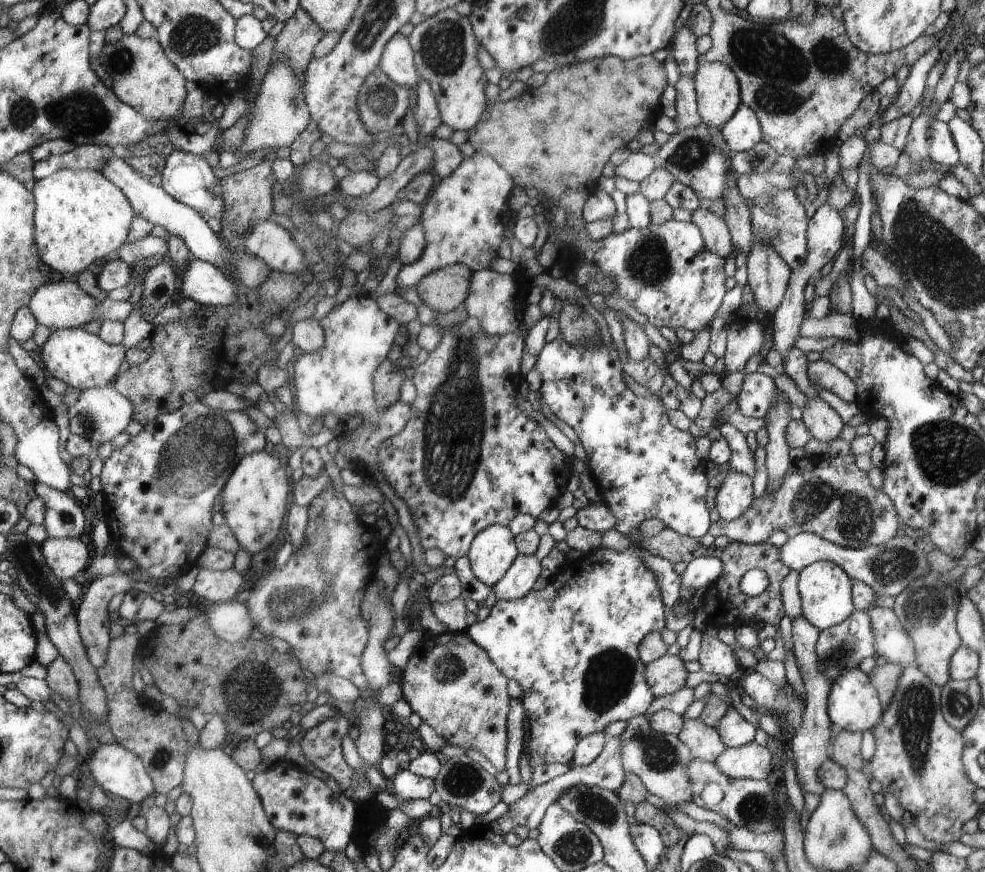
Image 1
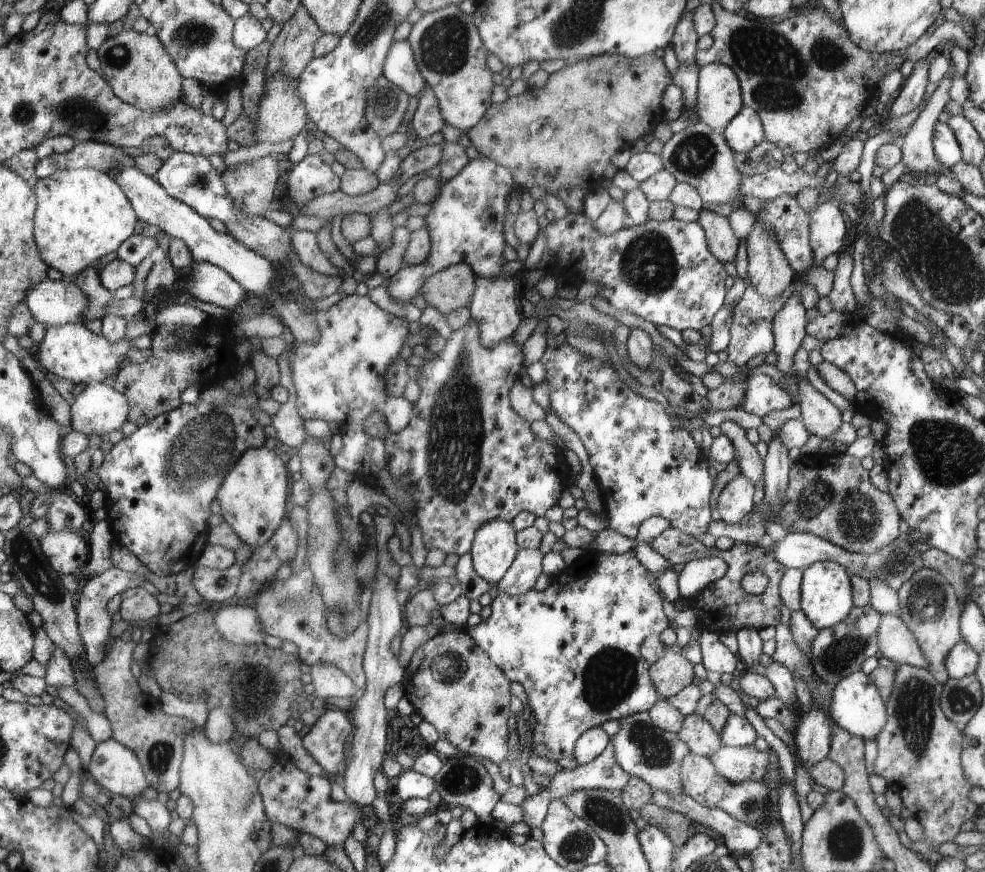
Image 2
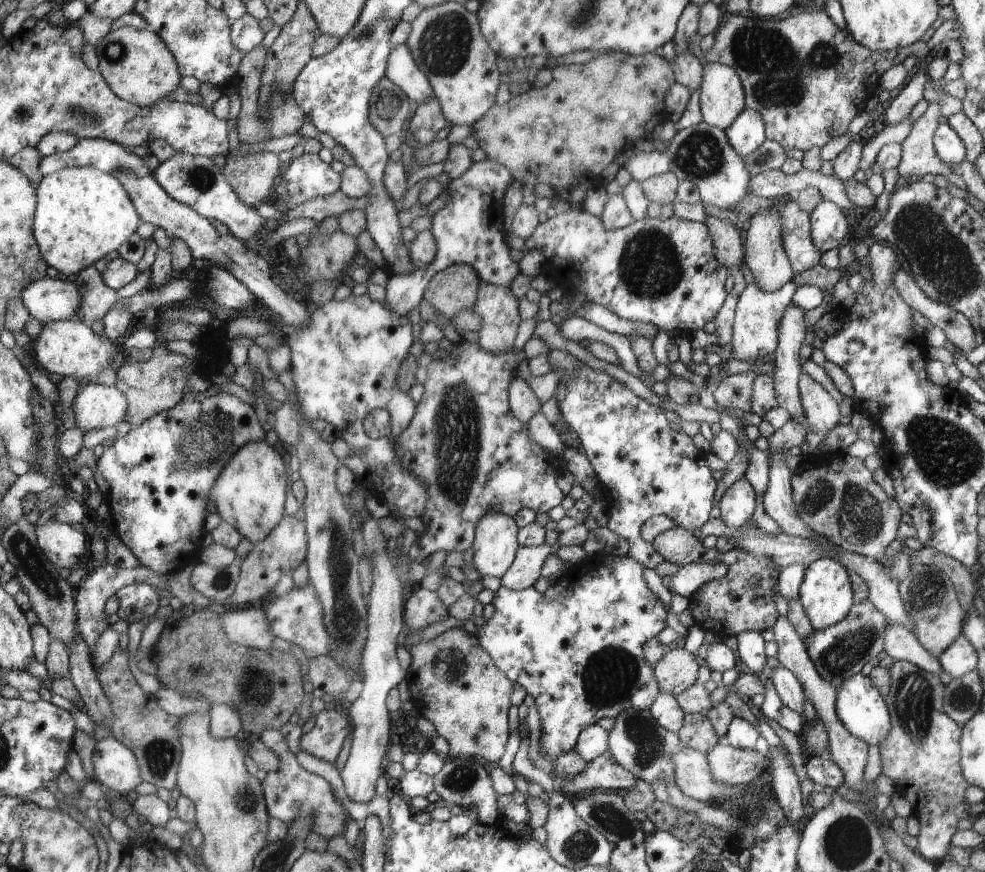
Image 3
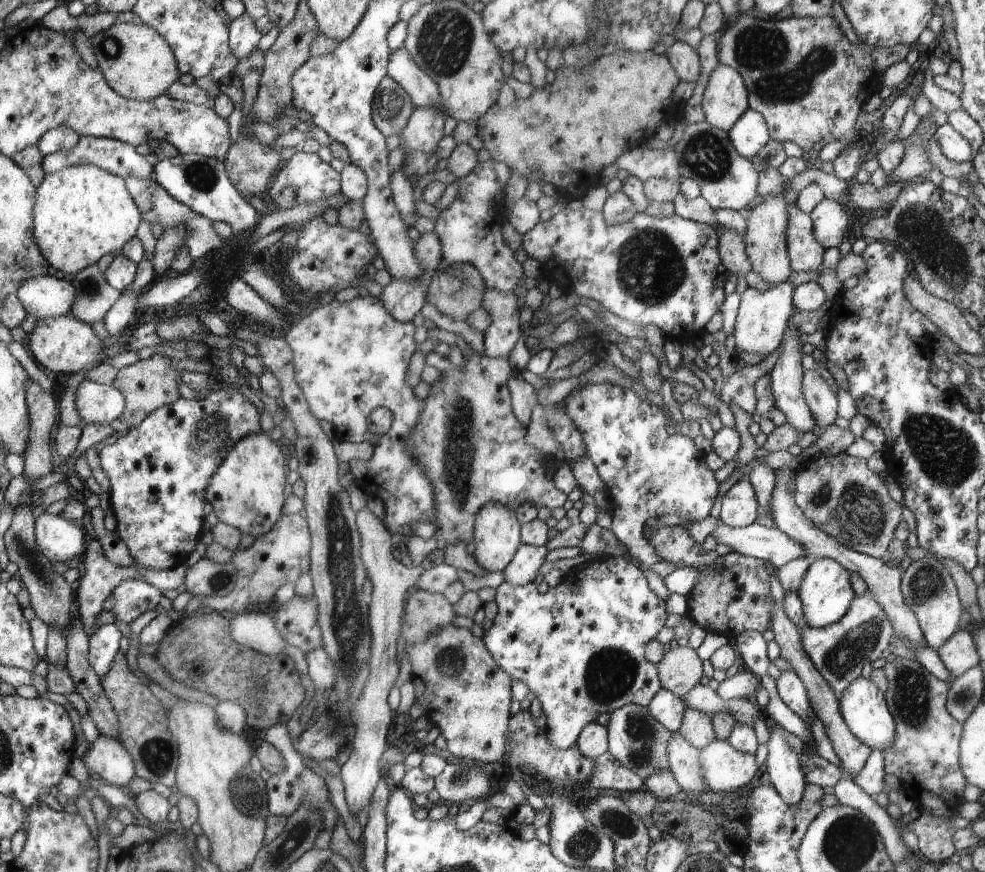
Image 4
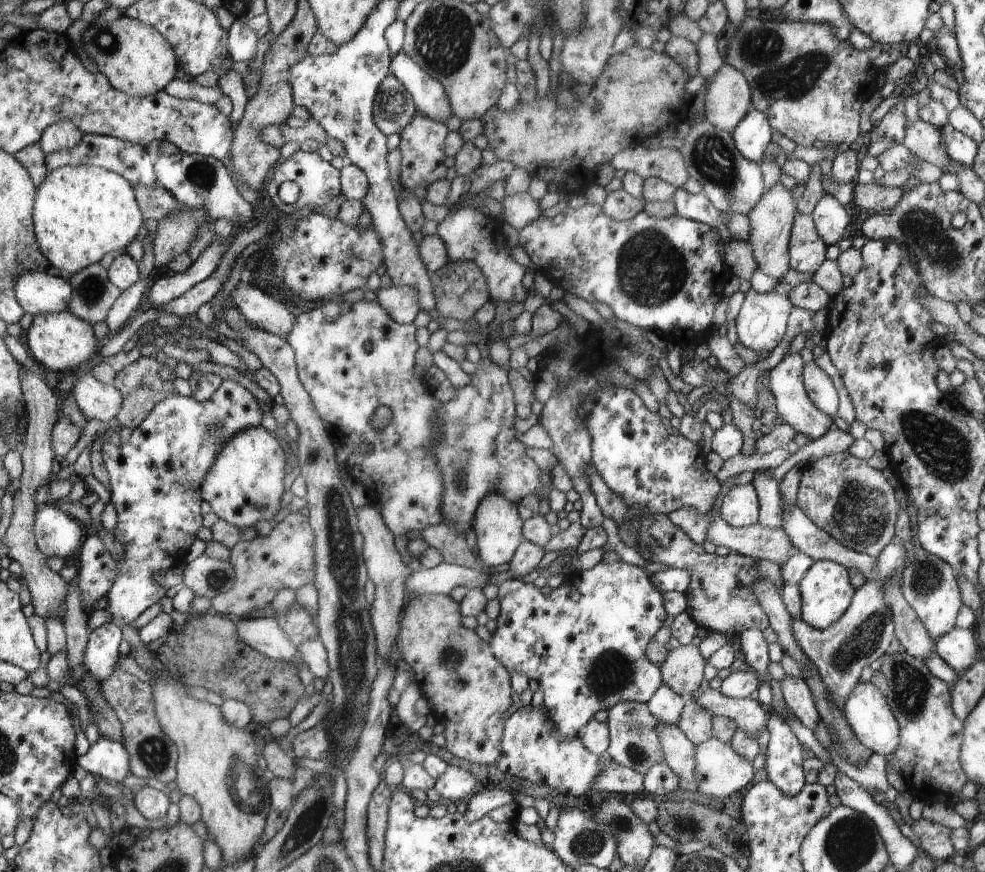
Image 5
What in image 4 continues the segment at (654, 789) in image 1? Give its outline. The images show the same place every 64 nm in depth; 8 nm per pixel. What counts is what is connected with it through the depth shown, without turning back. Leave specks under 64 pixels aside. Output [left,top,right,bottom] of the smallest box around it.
[607,704,673,779]

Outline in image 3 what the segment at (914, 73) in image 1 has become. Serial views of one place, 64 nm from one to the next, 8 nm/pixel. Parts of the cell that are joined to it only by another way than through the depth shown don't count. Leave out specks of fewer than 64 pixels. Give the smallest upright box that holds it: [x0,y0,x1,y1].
[885,67,928,125]

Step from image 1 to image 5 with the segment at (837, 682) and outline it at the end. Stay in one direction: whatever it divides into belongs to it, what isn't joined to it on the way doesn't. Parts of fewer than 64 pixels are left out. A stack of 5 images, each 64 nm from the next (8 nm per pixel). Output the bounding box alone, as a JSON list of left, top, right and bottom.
[842,681,899,755]

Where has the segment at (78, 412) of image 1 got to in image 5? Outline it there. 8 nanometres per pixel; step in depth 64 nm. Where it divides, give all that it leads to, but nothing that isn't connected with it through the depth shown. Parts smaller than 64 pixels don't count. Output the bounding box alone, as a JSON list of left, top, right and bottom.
[70,371,125,426]

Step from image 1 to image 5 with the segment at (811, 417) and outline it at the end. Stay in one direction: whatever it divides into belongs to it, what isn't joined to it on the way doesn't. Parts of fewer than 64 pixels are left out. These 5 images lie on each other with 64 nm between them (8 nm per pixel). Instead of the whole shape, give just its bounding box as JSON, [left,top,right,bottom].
[803,360,839,418]

